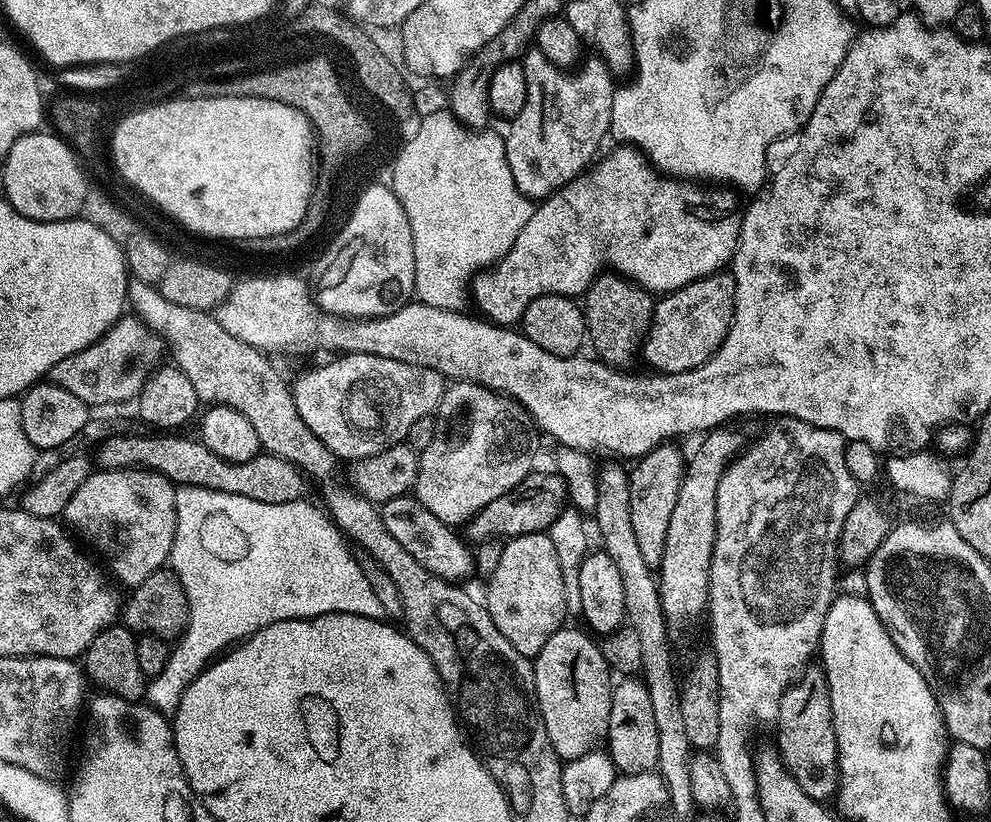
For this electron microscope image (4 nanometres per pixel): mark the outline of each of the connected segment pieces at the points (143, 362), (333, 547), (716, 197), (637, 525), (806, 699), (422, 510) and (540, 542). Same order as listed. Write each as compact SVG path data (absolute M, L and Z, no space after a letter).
M125 314L86 350L54 362L50 373L51 383L70 390L74 398L82 398L89 406L95 404L124 404L127 400L135 401L144 384L151 379L158 368L165 363L166 341L151 324L145 324L135 314Z
M176 488L176 529L174 530L174 542L172 543L172 555L170 567L178 574L180 585L184 588L186 602L188 603L188 624L175 641L170 658L163 667L162 672L151 677L146 684L146 700L153 708L165 714L175 713L177 706L182 702L182 694L186 694L188 683L199 672L208 667L213 658L219 657L225 650L231 649L237 642L243 642L258 630L270 626L274 622L283 620L313 620L316 616L341 612L342 614L358 614L371 620L383 617L381 603L377 595L371 589L370 582L366 578L361 561L352 557L353 549L343 532L328 519L323 507L307 504L307 499L301 498L285 504L267 504L266 502L254 502L254 498L242 498L238 494L222 494L218 490L206 490L205 488Z
M616 146L620 148L616 148L613 150L612 153L609 154L608 157L603 160L603 158L597 159L595 163L591 165L585 171L583 174L579 175L576 177L575 180L571 180L570 183L568 183L565 188L560 188L557 192L552 193L551 196L546 196L544 197L543 200L539 201L535 205L535 208L533 210L533 213L530 214L530 218L527 219L525 226L522 228L521 231L518 233L518 238L515 239L514 244L510 248L509 252L505 254L504 257L500 258L499 260L496 261L494 267L491 270L481 270L478 273L473 276L472 281L470 283L470 300L471 303L473 304L476 303L476 308L475 311L479 313L481 317L483 317L484 320L491 322L493 324L498 324L501 326L512 326L515 325L517 322L523 321L524 319L524 311L526 310L526 306L530 302L534 302L534 298L538 298L539 296L571 296L573 298L580 298L583 297L584 293L588 291L588 288L591 286L593 280L596 279L598 275L598 271L601 269L600 265L600 256L604 260L609 260L611 267L615 269L617 273L620 273L623 276L627 276L629 280L634 280L636 281L637 284L640 285L640 287L644 288L650 293L653 294L667 294L669 292L673 292L674 290L678 290L682 286L686 286L690 282L694 282L698 278L706 278L710 274L714 274L715 272L721 271L731 261L732 255L736 253L736 244L740 240L740 221L741 217L737 215L736 212L736 200L734 197L731 196L733 193L728 190L720 190L724 192L703 192L702 189L703 187L700 186L695 186L693 183L690 182L681 182L679 179L676 178L661 178L661 175L650 165L650 162L646 156L640 151L639 148L635 146Z
M672 442L660 444L646 455L639 457L636 464L628 472L628 485L630 486L630 526L634 526L634 538L638 541L638 550L642 550L642 558L653 566L659 565L662 550L666 546L666 529L670 526L670 513L674 511L674 502L678 502L678 490L684 481L686 471L686 456L676 449Z
M823 667L805 668L796 683L788 688L780 703L780 718L775 728L775 747L794 782L814 800L828 802L831 796L833 799L840 787L840 767L836 761L836 735L832 725L830 690Z
M415 495L390 498L390 502L379 505L379 509L382 522L386 522L386 530L390 530L390 535L403 548L410 550L410 554L414 554L414 558L418 558L418 562L422 562L426 570L430 570L435 576L453 582L463 581L463 576L473 575L473 551L464 546L465 541L463 539L460 541L452 533L455 531L449 525L434 518L434 514L430 514L430 510L426 510L426 506L422 506L422 502L417 500Z
M535 532L511 537L504 544L502 558L494 574L487 577L488 600L486 607L494 626L502 630L506 642L518 650L518 654L535 658L546 646L550 634L565 627L568 607L562 571L557 551L548 532Z

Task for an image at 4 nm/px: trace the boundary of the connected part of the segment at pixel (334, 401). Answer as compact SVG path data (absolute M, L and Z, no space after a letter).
M346 352L337 355L329 364L312 368L297 378L291 385L292 397L302 422L341 461L359 462L378 454L395 444L405 443L410 426L418 418L432 416L440 407L446 391L446 377L438 370L426 366L410 366L394 358L378 358L374 354Z

